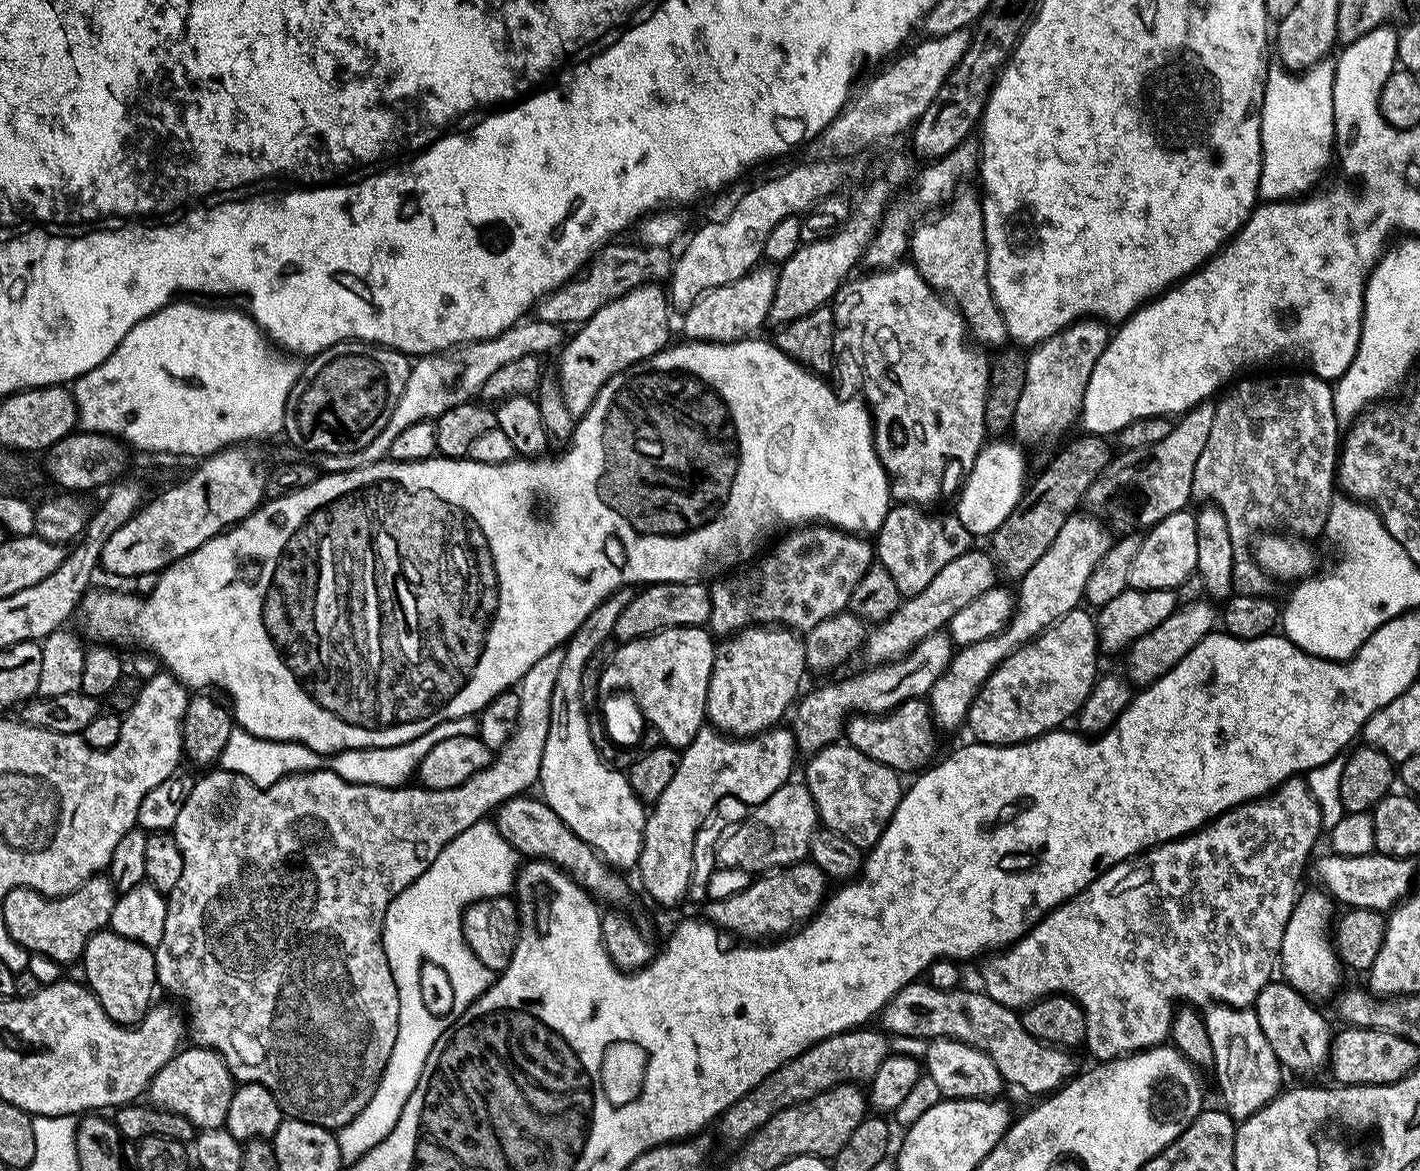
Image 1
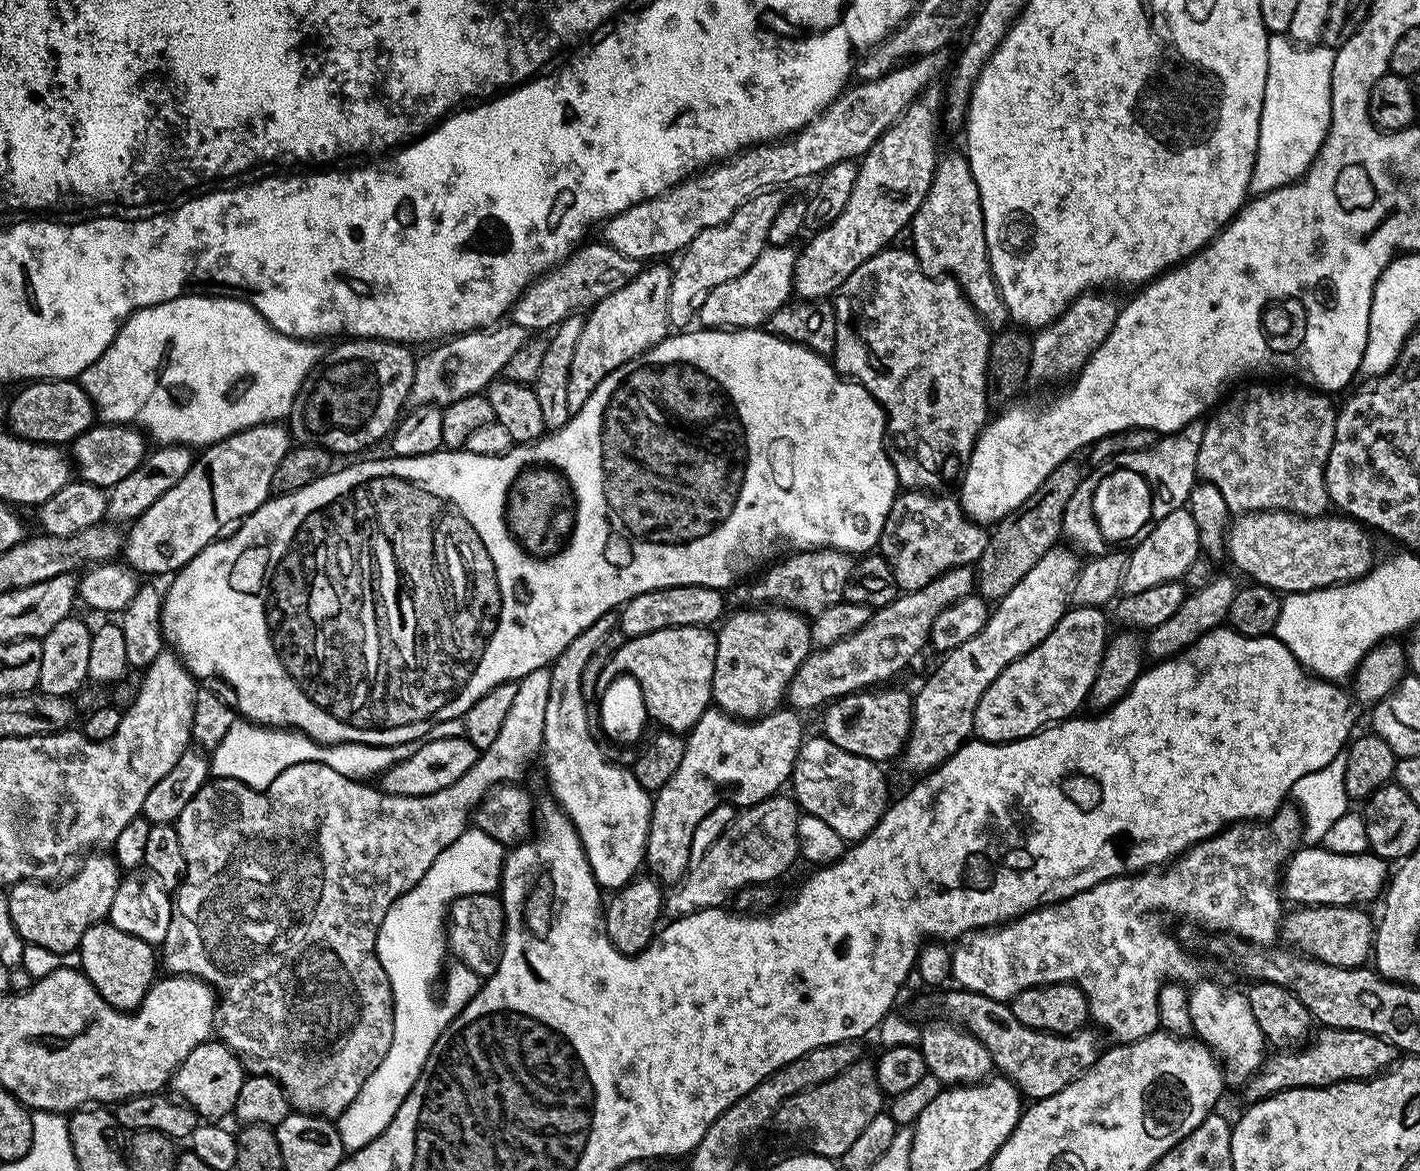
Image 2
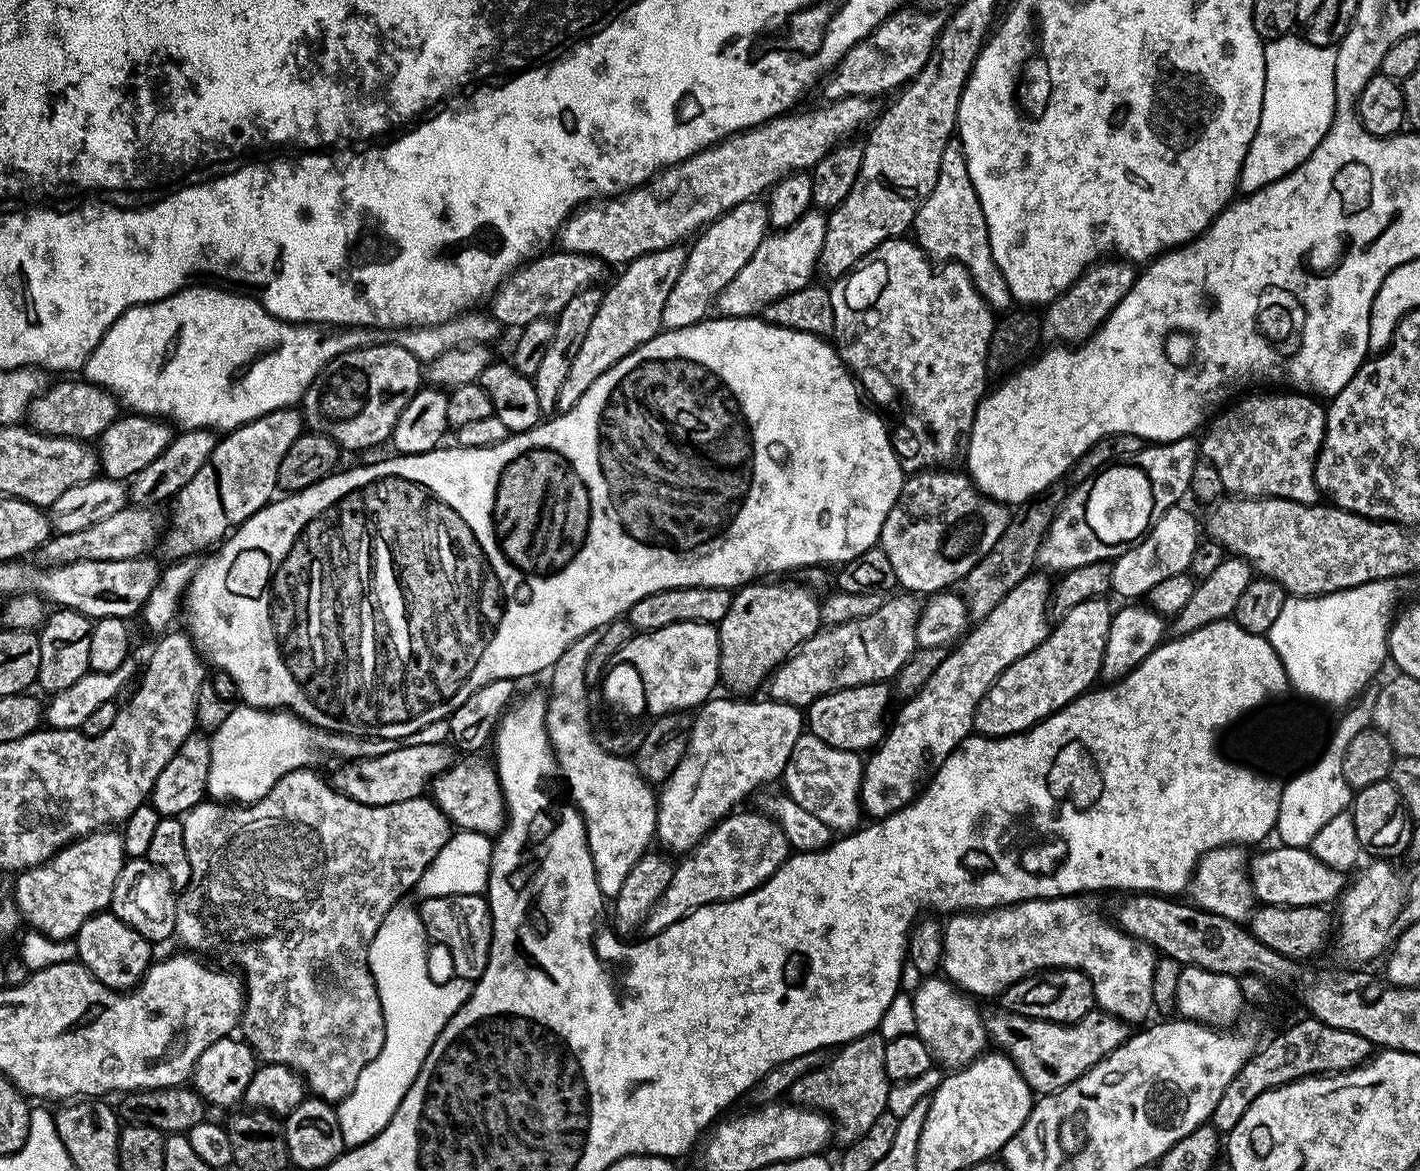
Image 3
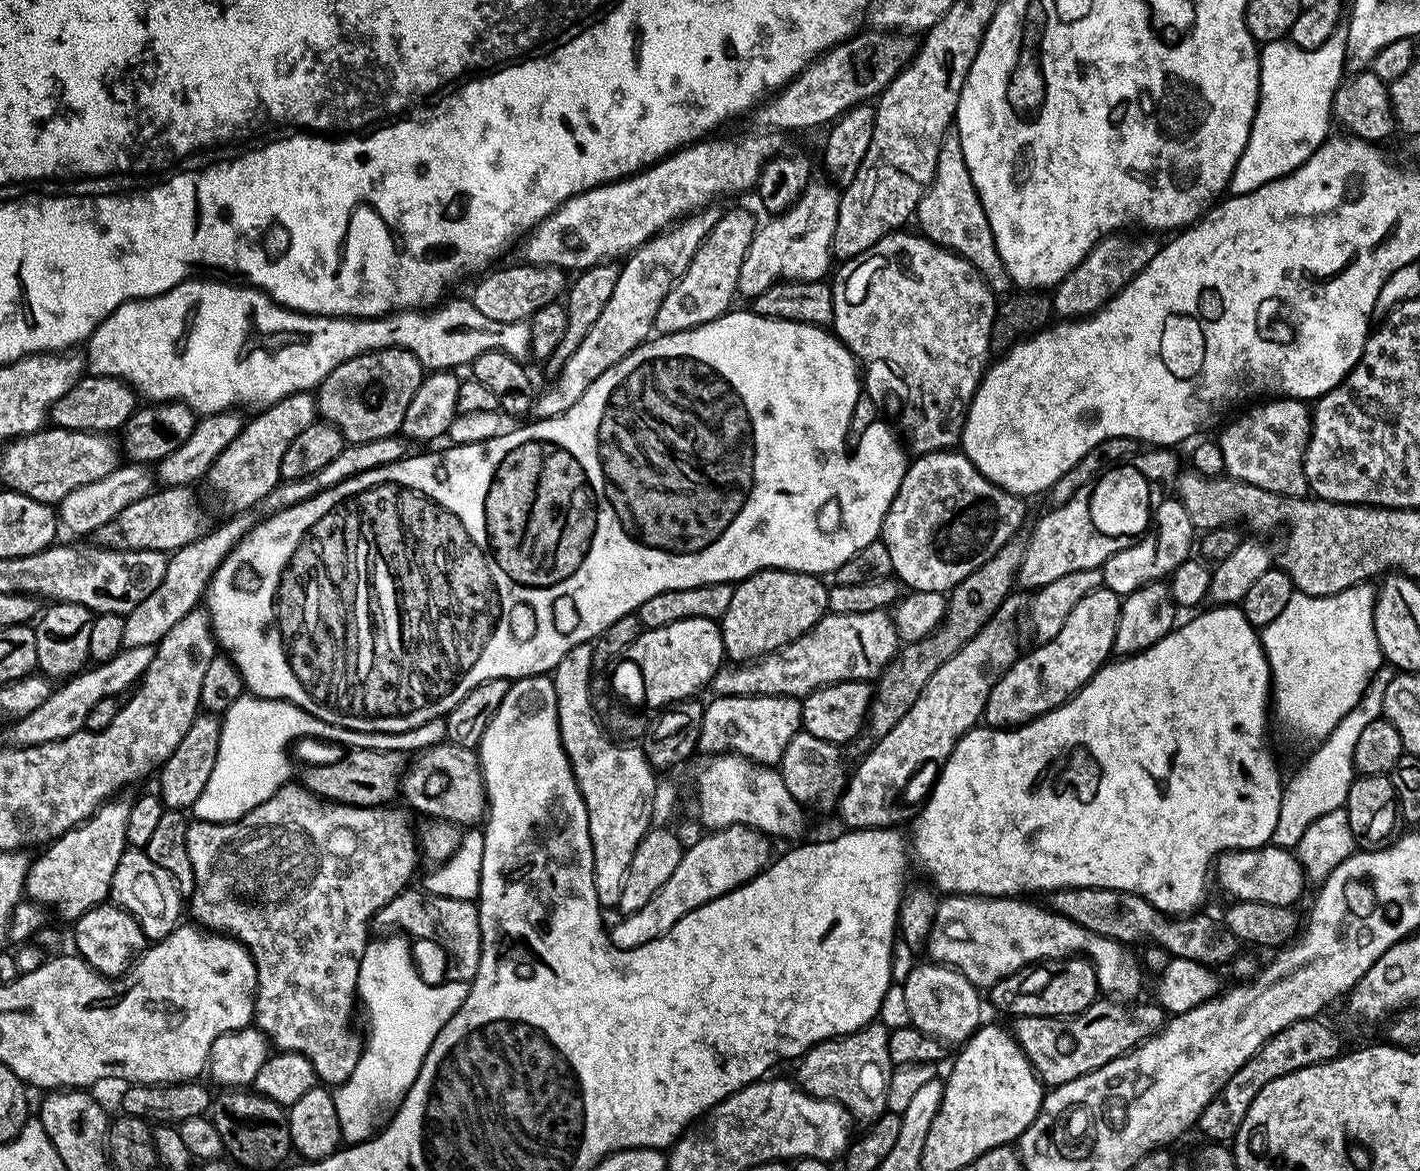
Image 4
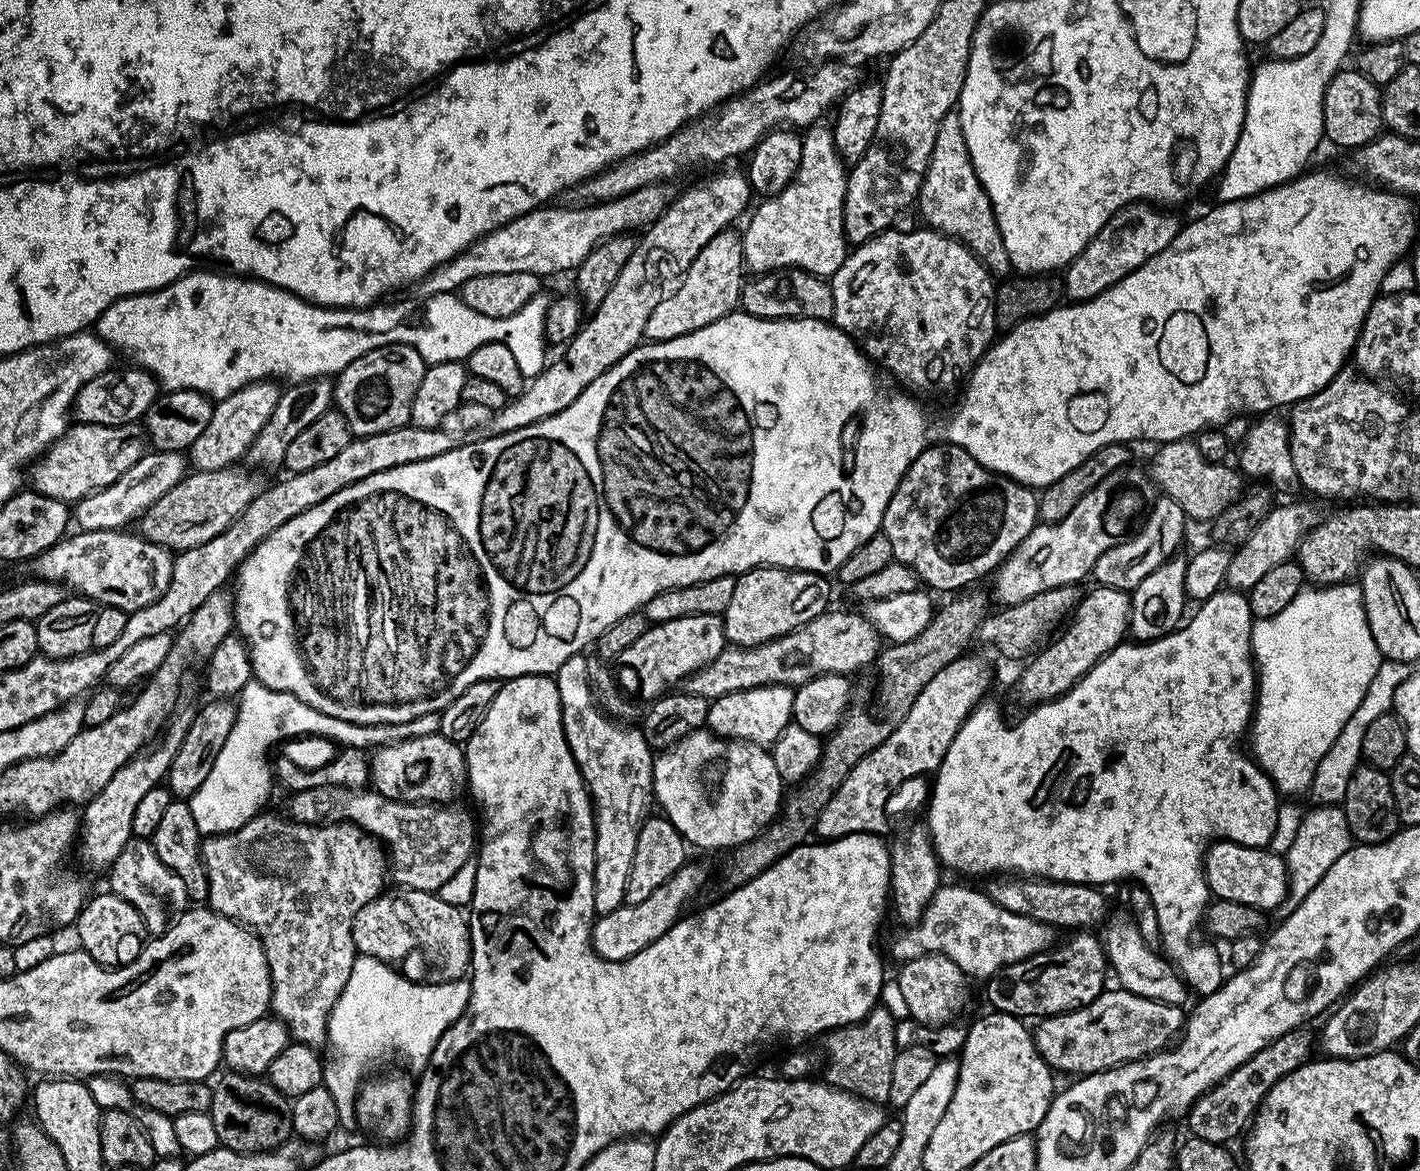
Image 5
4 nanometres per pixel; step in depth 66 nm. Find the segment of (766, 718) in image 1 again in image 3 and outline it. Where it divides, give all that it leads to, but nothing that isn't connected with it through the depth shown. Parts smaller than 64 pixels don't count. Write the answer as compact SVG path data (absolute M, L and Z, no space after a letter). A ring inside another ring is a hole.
M753 582L750 584L743 585L733 595L732 601L730 602L730 610L726 610L726 618L722 618L718 625L718 631L720 634L720 684L723 687L728 687L732 694L752 694L756 687L763 685L767 681L768 677L771 676L772 671L776 669L779 664L792 656L797 648L801 644L805 644L809 638L811 638L815 632L821 631L822 625L820 623L820 600L818 596L815 596L811 587L805 586L803 583L800 584L764 584L768 582Z

